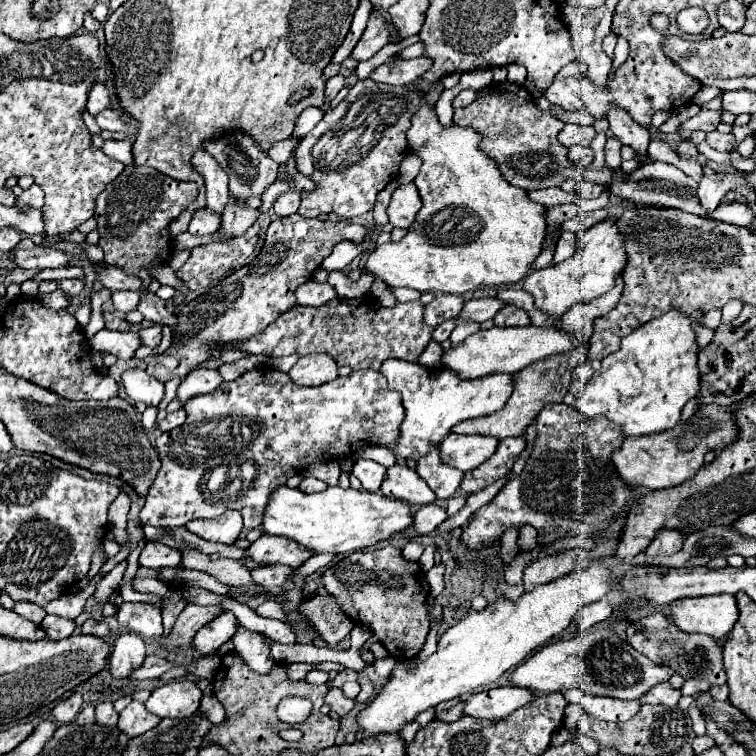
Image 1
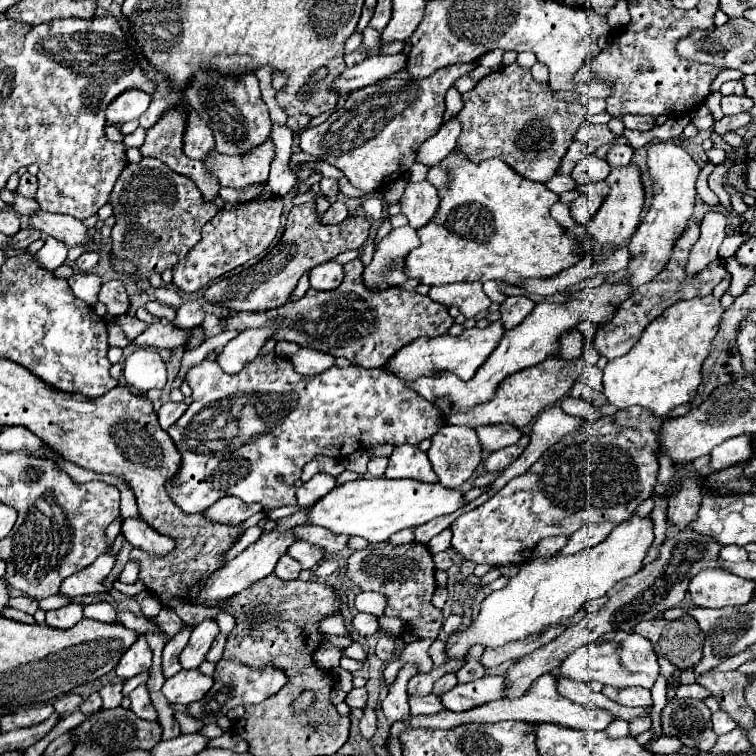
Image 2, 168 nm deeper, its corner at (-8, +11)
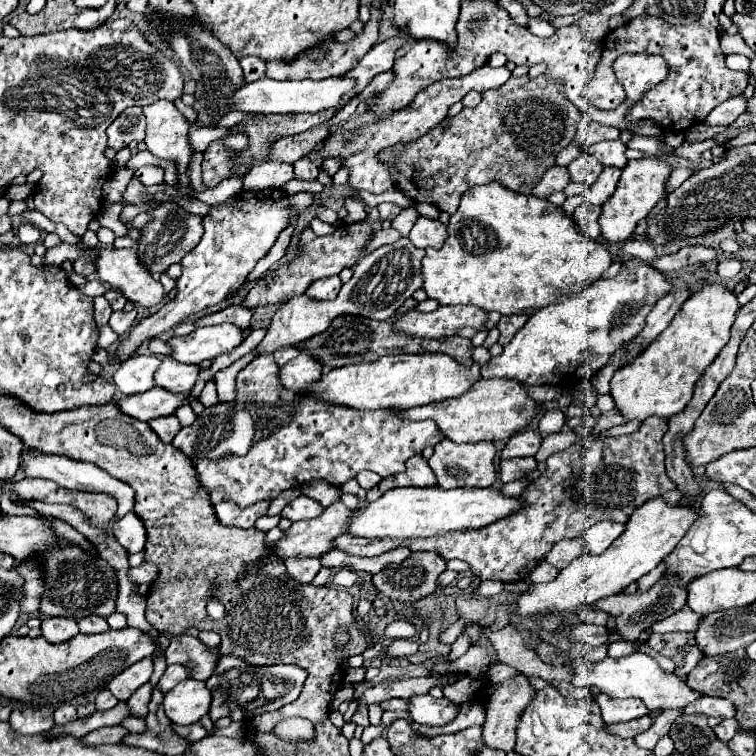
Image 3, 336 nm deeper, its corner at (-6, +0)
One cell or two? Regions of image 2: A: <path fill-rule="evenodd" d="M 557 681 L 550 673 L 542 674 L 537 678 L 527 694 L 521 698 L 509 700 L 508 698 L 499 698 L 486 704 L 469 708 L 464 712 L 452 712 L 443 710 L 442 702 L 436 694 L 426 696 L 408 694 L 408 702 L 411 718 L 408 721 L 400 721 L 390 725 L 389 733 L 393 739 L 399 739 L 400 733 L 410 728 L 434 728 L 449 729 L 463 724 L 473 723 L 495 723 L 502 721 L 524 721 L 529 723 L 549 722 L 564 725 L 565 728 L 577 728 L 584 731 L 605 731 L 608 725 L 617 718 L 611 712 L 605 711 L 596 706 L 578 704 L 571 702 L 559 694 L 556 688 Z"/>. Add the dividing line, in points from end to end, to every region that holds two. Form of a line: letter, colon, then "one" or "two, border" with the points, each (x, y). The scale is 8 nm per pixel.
A: two, border (442, 710), (433, 714), (420, 714), (411, 717)

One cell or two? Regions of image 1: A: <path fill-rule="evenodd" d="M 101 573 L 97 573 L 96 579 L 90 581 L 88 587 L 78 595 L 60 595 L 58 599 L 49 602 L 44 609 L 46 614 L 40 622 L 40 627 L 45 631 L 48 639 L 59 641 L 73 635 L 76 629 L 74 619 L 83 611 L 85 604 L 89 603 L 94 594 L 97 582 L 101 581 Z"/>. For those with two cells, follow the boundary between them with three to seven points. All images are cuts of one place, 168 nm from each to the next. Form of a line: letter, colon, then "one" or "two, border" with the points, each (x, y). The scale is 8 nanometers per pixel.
A: two, border (47, 614), (57, 614), (73, 620)

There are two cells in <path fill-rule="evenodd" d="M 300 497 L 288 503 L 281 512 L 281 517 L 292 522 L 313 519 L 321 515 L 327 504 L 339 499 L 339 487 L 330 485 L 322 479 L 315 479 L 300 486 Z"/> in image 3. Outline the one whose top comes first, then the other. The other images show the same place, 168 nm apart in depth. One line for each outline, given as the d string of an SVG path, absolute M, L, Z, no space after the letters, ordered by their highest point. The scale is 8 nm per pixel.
M315 479L300 486L300 493L312 497L312 499L317 499L322 506L327 506L327 504L333 503L334 500L340 497L339 487L334 487L334 485L330 485L322 479Z
M300 495L300 497L297 497L297 499L294 499L284 507L281 512L281 517L287 517L287 519L290 519L292 522L313 519L321 515L324 508L325 506L322 506L317 499Z

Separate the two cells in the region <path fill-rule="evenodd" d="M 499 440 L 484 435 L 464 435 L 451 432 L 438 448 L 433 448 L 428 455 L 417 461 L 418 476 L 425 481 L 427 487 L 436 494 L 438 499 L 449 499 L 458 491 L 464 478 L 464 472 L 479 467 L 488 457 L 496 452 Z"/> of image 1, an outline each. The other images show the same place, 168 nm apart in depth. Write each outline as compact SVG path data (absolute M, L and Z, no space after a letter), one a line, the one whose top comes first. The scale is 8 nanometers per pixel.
M451 432L438 447L440 460L460 471L470 471L493 455L498 443L498 439L490 436Z
M438 448L431 449L428 455L417 461L415 470L427 487L441 500L453 497L464 478L463 471L450 467L440 460Z

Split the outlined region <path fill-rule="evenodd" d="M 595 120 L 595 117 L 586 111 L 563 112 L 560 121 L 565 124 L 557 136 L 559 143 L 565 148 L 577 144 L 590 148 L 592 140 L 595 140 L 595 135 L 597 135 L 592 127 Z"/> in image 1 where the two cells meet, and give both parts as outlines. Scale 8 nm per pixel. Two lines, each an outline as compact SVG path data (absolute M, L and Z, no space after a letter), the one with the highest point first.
M565 111L560 116L560 121L565 124L576 123L576 125L584 125L585 127L592 127L595 120L595 117L586 113L586 111Z
M566 123L557 136L558 141L565 148L580 144L590 148L592 140L595 140L596 131L593 127L576 125L576 123Z

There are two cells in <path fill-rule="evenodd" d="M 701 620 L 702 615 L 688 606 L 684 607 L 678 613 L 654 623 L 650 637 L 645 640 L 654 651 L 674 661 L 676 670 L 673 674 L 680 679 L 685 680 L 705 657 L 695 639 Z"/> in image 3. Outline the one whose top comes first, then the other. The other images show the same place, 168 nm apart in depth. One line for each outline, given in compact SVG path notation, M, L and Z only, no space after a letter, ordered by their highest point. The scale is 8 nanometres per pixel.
M684 607L678 613L670 615L670 617L654 623L651 631L656 633L671 633L671 632L696 632L698 623L702 620L702 615L692 611L690 607Z
M651 631L649 636L645 640L646 643L660 655L674 661L676 670L673 674L680 679L685 680L697 667L698 662L705 657L697 645L695 632L656 633Z

